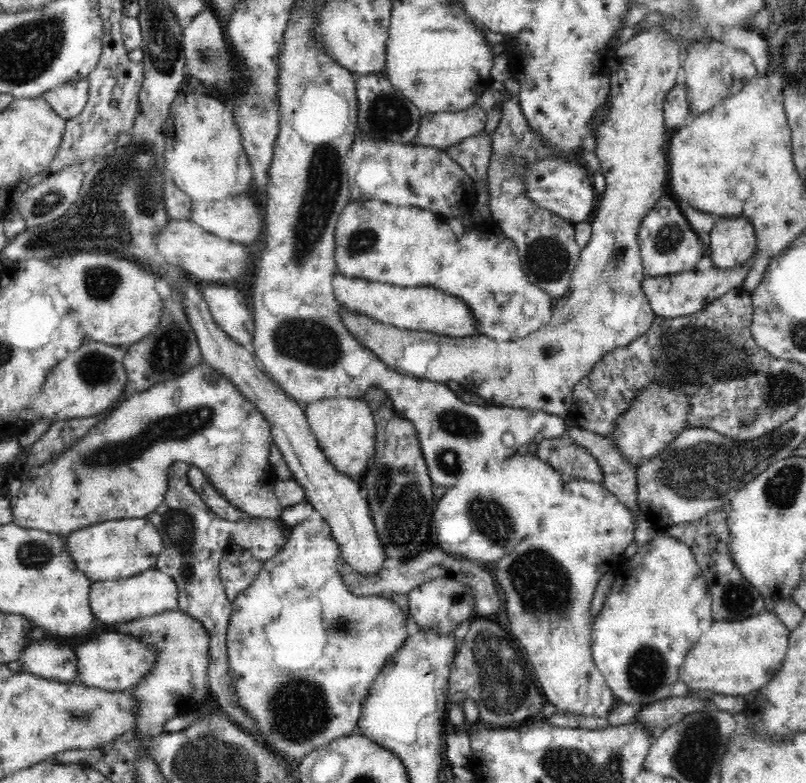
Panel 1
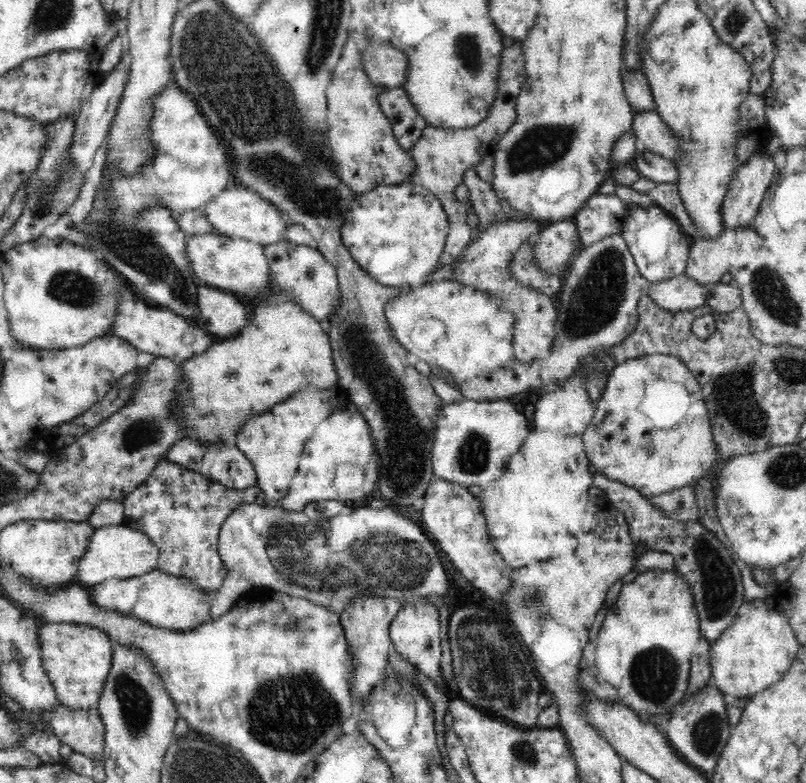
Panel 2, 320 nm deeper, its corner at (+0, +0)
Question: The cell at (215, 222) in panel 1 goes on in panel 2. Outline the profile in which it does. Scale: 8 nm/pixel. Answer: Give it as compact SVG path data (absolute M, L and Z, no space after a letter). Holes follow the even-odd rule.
M231 185L230 188L222 190L215 198L212 198L212 201L208 202L204 210L216 232L262 246L279 242L290 223L274 204L260 198L257 193L250 192L243 185Z

